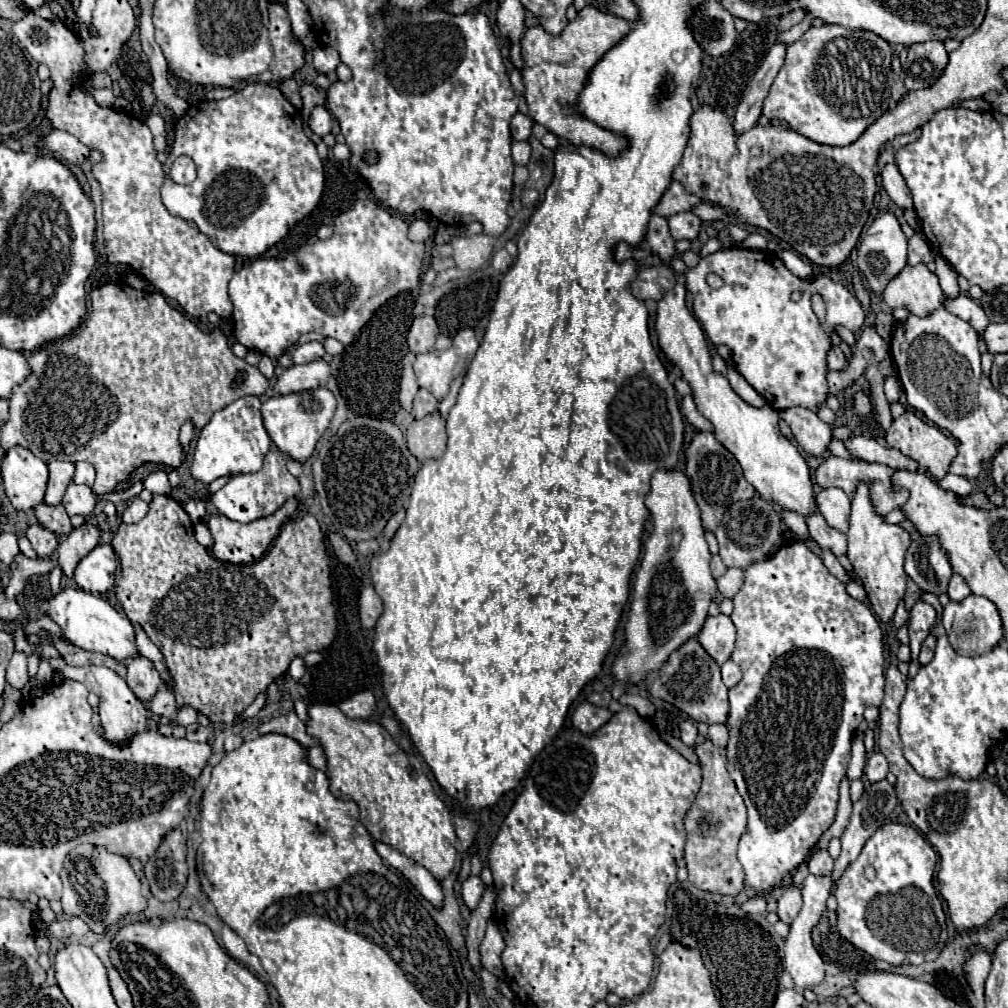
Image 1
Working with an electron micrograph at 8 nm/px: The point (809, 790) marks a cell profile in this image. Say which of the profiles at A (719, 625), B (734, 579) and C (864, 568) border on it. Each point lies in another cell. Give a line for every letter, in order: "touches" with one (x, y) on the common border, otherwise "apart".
A: touches (735, 635)
B: touches (741, 586)
C: touches (873, 612)

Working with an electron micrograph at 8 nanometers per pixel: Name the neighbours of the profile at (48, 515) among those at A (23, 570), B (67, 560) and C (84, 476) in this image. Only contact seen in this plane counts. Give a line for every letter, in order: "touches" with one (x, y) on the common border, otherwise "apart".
A: apart
B: touches (68, 533)
C: apart

